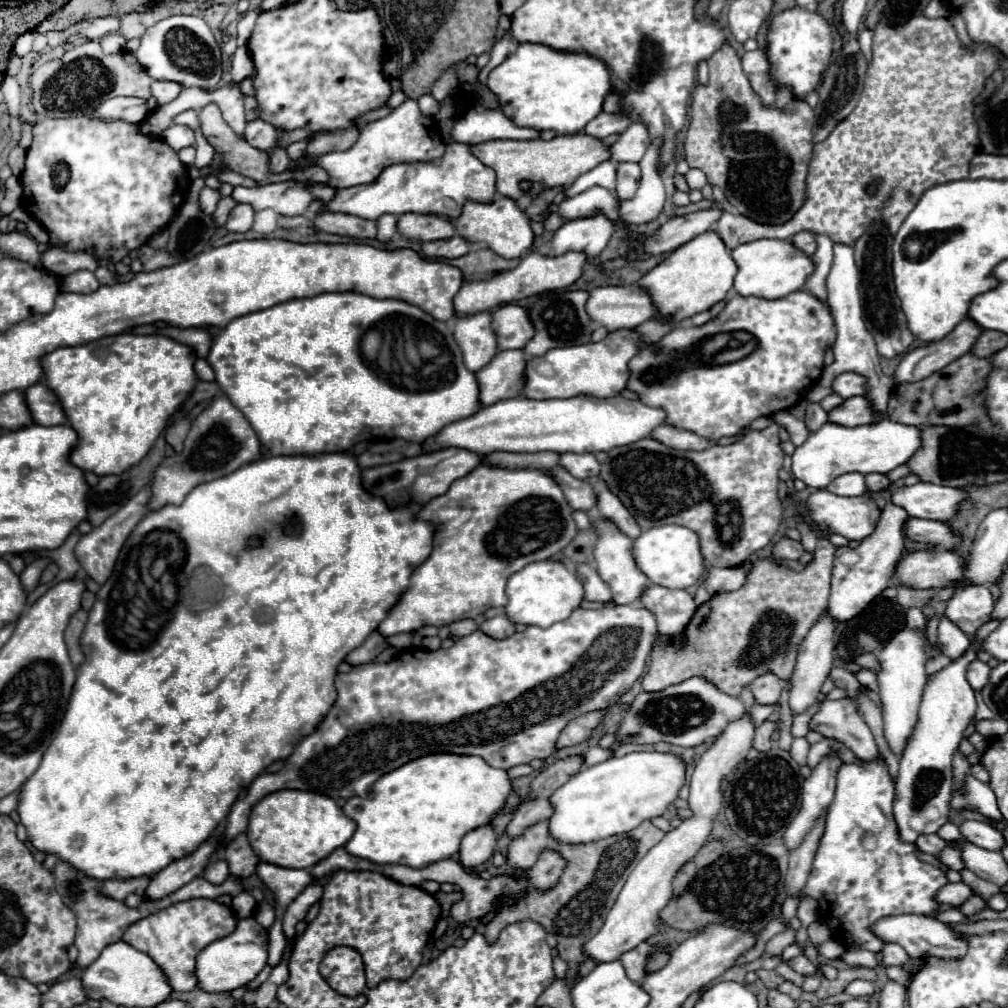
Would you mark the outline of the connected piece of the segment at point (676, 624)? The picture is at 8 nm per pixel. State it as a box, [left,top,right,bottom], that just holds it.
[642,586,698,636]

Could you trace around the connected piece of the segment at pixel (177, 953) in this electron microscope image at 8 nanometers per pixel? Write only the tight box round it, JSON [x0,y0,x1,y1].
[122,898,238,992]

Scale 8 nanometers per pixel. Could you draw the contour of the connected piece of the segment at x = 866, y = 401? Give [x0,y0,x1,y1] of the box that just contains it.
[830,396,874,426]

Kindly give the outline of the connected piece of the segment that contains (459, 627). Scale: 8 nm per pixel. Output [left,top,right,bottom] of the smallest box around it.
[448,620,478,638]

